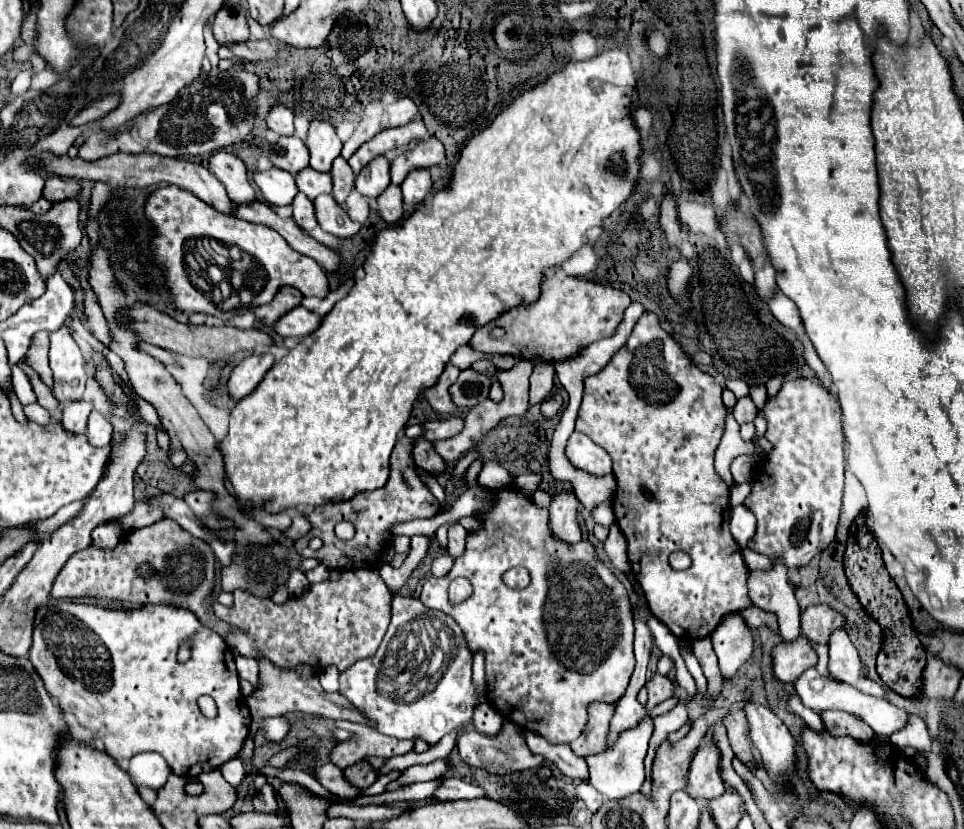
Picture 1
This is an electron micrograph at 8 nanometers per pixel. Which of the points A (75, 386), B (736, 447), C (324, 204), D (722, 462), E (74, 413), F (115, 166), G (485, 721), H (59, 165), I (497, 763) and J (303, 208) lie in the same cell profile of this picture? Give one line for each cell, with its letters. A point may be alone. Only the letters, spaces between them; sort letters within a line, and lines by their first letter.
A
B D
C
E
F H
G
I
J

